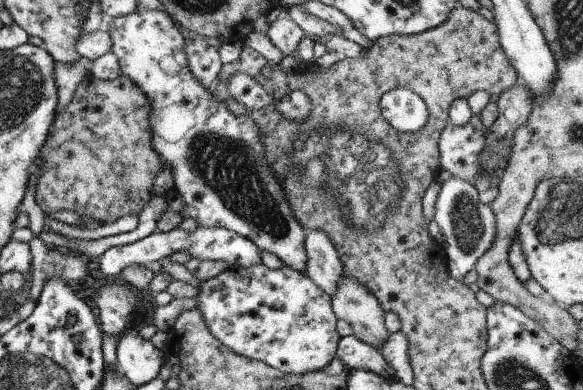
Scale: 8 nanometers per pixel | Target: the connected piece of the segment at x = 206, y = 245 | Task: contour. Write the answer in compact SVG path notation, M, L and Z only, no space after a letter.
M173 227L168 231L154 230L147 237L128 243L116 245L104 251L98 260L100 272L106 276L118 276L121 270L129 264L146 265L154 260L160 261L165 256L170 256L176 251L186 251L192 258L200 261L222 261L227 262L229 267L233 264L244 266L247 269L252 264L260 264L259 248L243 236L234 234L224 227L198 227L192 232L183 231L181 228Z

